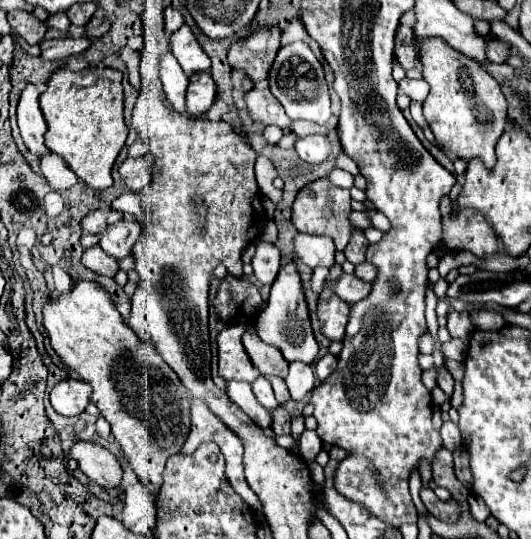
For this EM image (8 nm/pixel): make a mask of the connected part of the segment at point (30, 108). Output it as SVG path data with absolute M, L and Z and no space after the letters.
M27 83L25 89L21 91L19 105L17 105L17 123L19 123L21 137L27 145L27 149L39 157L39 155L47 153L49 149L43 143L47 125L45 125L45 119L43 119L37 99L39 99L39 89L35 85Z

